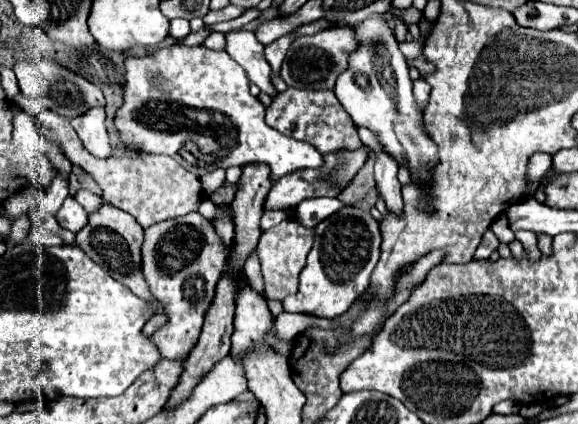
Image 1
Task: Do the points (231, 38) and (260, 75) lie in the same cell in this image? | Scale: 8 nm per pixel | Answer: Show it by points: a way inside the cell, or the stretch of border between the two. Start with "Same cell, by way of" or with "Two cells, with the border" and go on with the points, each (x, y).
Same cell, by way of (244, 57)

